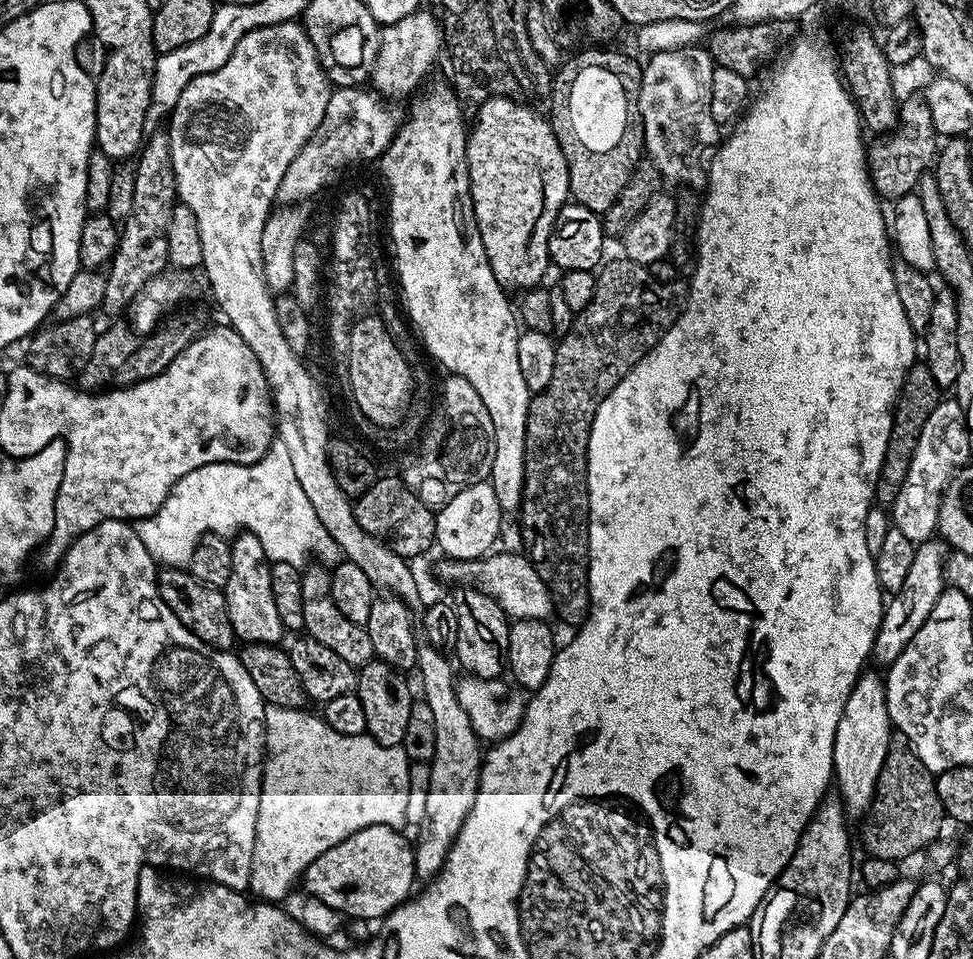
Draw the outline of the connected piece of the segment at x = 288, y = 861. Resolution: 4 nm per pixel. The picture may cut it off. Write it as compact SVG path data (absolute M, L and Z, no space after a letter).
M273 704L267 705L264 710L264 742L267 756L262 765L260 801L258 802L258 818L256 819L256 841L252 847L252 869L248 879L248 888L253 897L259 898L264 902L280 902L280 899L291 890L292 883L295 880L297 883L303 877L304 871L314 862L314 858L326 854L326 850L330 850L330 846L338 846L343 840L350 838L350 834L354 834L366 826L388 824L391 828L397 830L405 827L403 824L408 820L408 808L410 809L408 798L408 770L410 761L403 747L387 748L379 744L373 736L367 734L363 736L338 734L338 730L334 730L324 721L323 715L316 714L316 716L311 716L308 710L279 708Z

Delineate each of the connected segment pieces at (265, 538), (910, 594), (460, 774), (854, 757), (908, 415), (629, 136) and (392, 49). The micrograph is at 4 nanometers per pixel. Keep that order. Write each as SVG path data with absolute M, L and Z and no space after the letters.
M276 438L268 447L268 453L253 464L217 463L190 470L190 474L172 487L158 511L135 521L134 527L138 538L142 538L142 546L165 568L187 569L194 546L198 546L207 532L227 537L241 530L254 533L258 542L262 542L269 561L281 560L303 569L304 556L313 552L325 560L321 560L325 565L339 564L342 553L338 542L326 534L326 526L321 524L313 527L311 540L304 533L308 520L310 522L310 498L302 494L302 486L298 486L298 478L294 478L286 442Z
M933 538L915 545L913 561L910 563L902 588L891 593L890 599L885 603L884 616L880 620L878 634L874 638L872 647L873 661L877 660L878 663L884 664L883 666L891 666L898 658L898 654L902 654L902 650L910 646L910 638L914 638L914 634L922 630L922 622L930 618L930 610L934 610L934 602L938 602L938 598L946 590L945 563L946 545L943 540Z
M420 648L418 673L420 672L420 680L424 683L422 698L433 711L435 726L435 754L429 763L430 787L422 805L424 820L418 826L413 847L416 874L424 882L431 881L444 867L448 852L461 830L462 822L473 808L479 788L478 771L482 763L482 748L479 748L480 740L469 722L469 716L458 702L458 676L457 673L452 673L451 663L453 664L453 661L437 648Z
M871 670L865 671L856 679L835 731L833 777L840 790L838 794L845 813L854 820L861 819L870 809L877 778L892 748L892 727L888 704L885 702L884 681L883 675L875 676Z
M917 362L904 373L904 384L900 388L899 400L892 414L890 438L876 483L874 500L877 505L890 506L894 498L898 498L898 490L902 490L902 482L906 480L906 470L910 470L910 458L914 454L914 446L918 442L926 418L935 410L941 399L940 392L942 392L941 385L937 384L927 363Z
M560 66L555 69L552 77L552 112L550 119L552 129L562 146L562 154L568 163L568 191L571 199L577 204L586 206L586 210L597 214L603 214L614 206L615 199L622 193L632 172L645 155L644 151L644 127L639 118L629 119L625 127L625 133L612 150L600 153L591 153L590 150L579 144L574 130L571 128L570 110L568 109L568 95L570 94L570 72Z
M417 10L406 18L387 25L380 33L380 49L376 65L372 67L370 84L381 97L404 96L424 80L432 68L440 48L442 52L442 24L425 10Z

